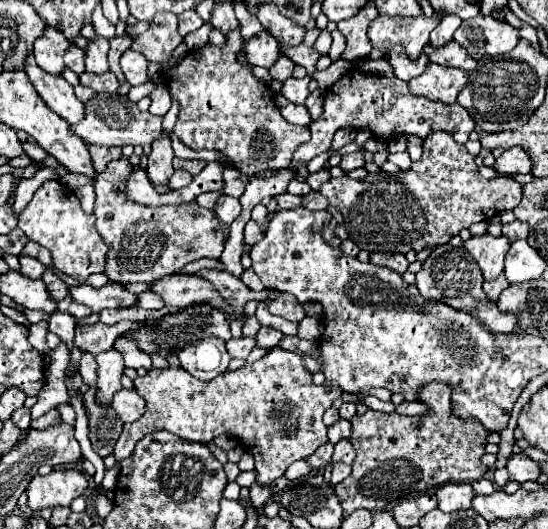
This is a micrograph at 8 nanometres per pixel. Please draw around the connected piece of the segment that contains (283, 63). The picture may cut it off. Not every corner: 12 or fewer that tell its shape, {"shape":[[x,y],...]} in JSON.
{"shape":[[285,54],[271,66],[273,80],[285,82],[293,74],[293,60]]}

